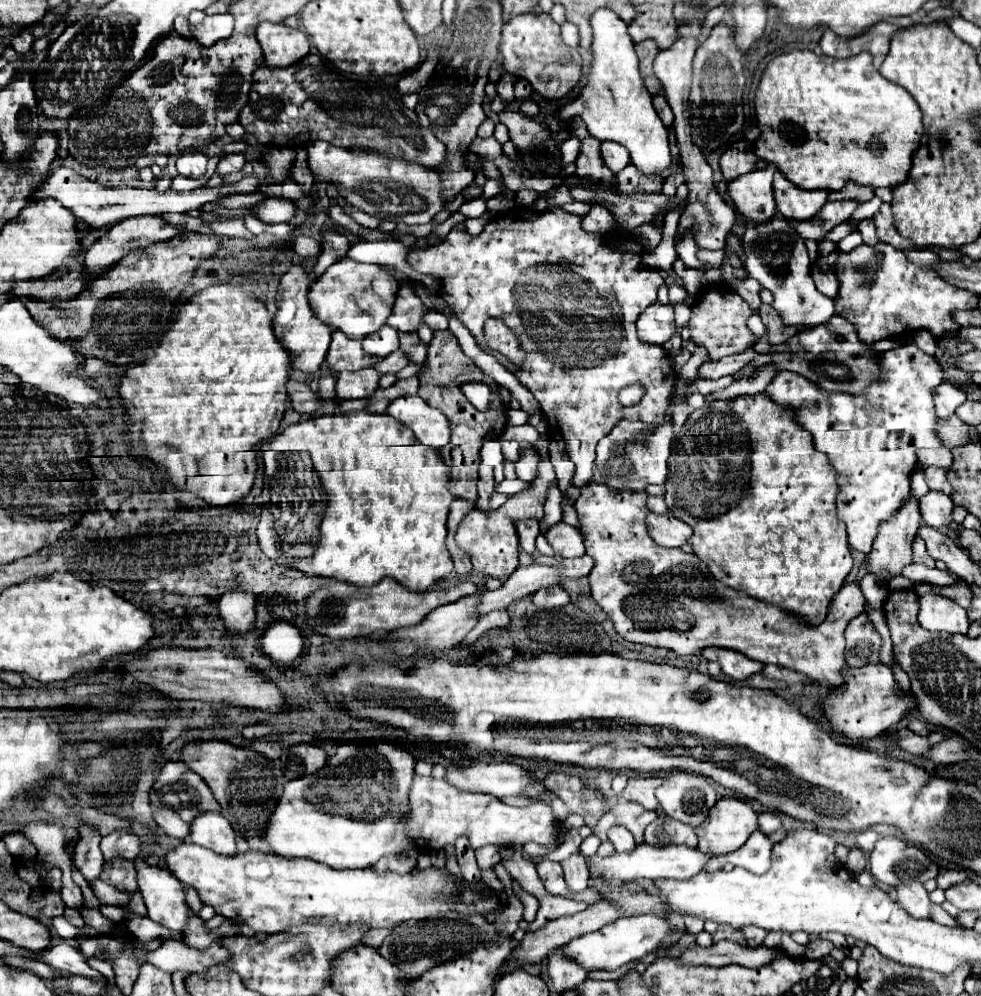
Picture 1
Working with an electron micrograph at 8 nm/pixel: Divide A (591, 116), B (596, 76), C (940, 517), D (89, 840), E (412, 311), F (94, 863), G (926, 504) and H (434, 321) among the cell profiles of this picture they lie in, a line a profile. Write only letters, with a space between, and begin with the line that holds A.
A B
C G
D F
E
H

